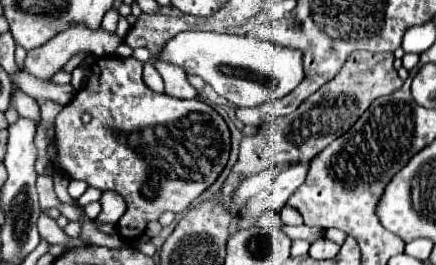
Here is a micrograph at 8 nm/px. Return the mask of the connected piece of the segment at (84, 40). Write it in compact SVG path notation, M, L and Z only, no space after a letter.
M69 26L69 30L63 30L61 34L53 36L49 42L45 42L43 46L27 52L27 58L25 58L25 70L31 72L33 76L37 78L43 78L43 80L51 80L51 76L55 72L59 72L73 56L77 54L83 54L83 52L91 52L95 56L113 56L117 46L121 44L121 38L115 34L115 32L107 32L105 28L97 28L97 30L89 30L89 26Z

